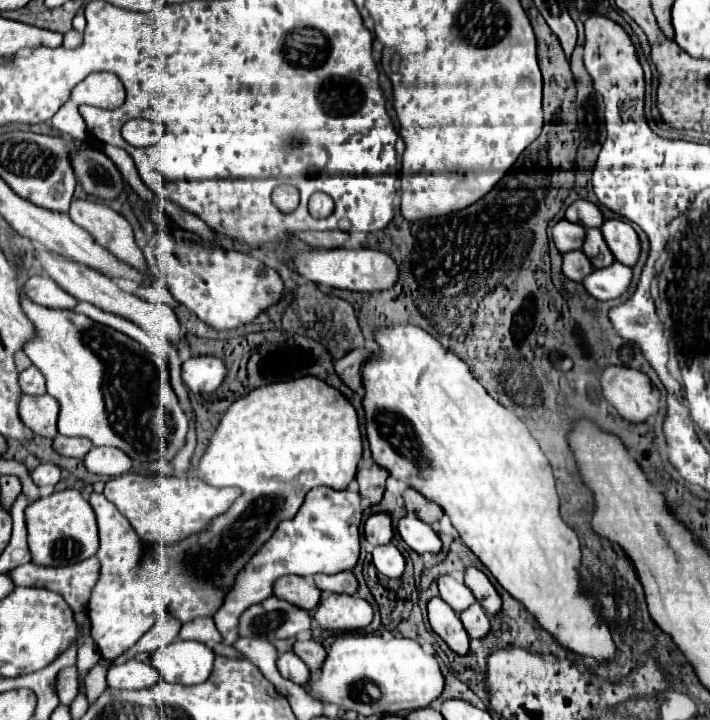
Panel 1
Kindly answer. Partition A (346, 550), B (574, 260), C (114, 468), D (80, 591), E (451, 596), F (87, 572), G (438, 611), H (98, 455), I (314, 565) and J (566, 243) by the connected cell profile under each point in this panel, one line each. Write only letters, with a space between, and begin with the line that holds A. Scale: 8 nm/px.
A I
B
C H
D F
E
G
J

